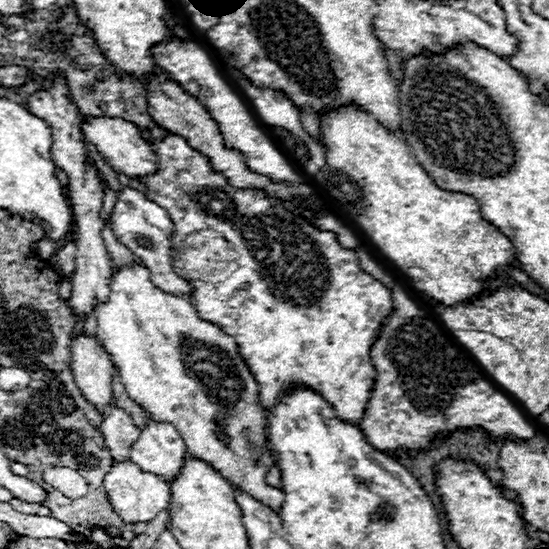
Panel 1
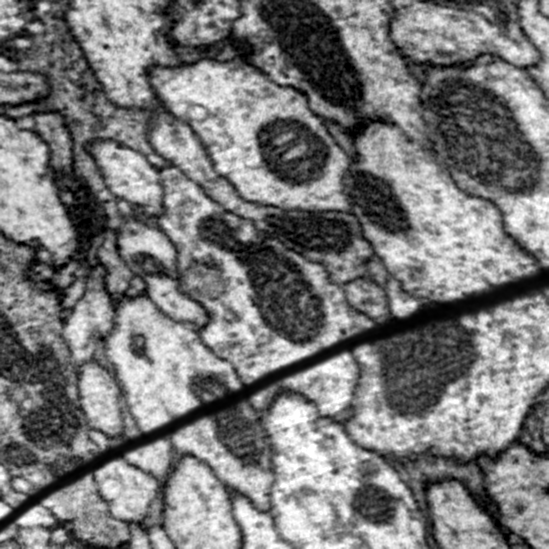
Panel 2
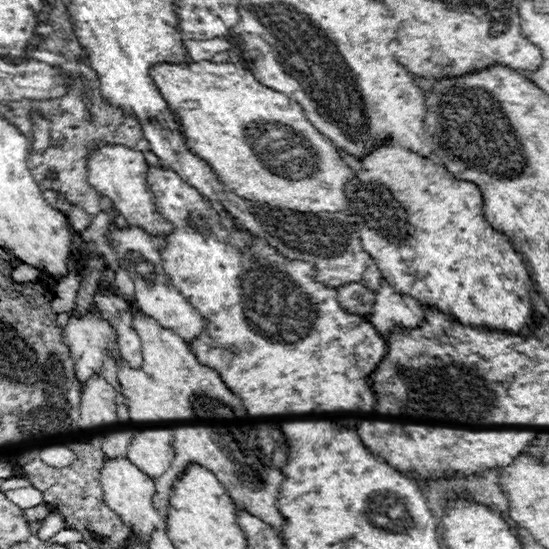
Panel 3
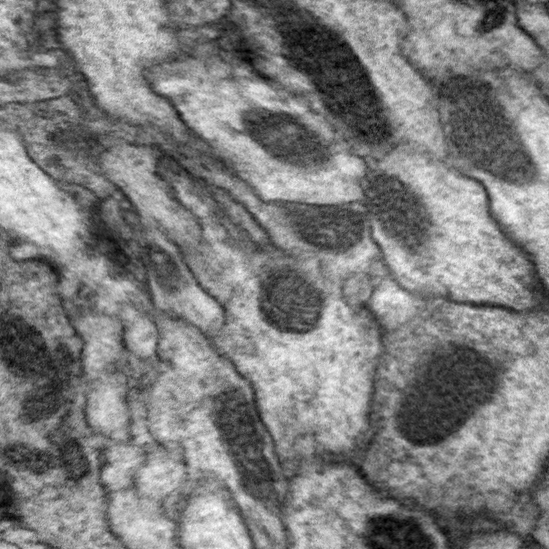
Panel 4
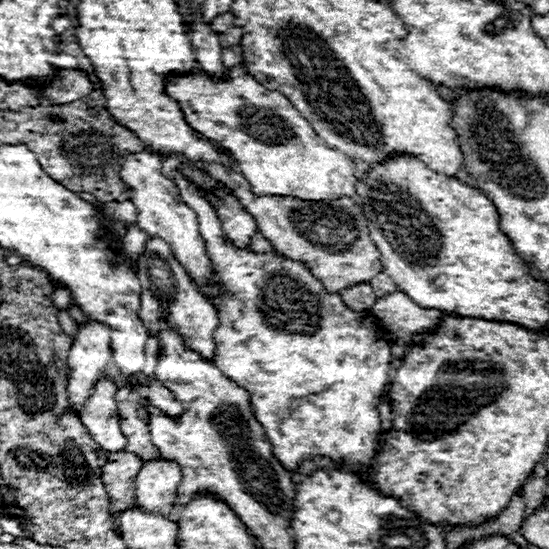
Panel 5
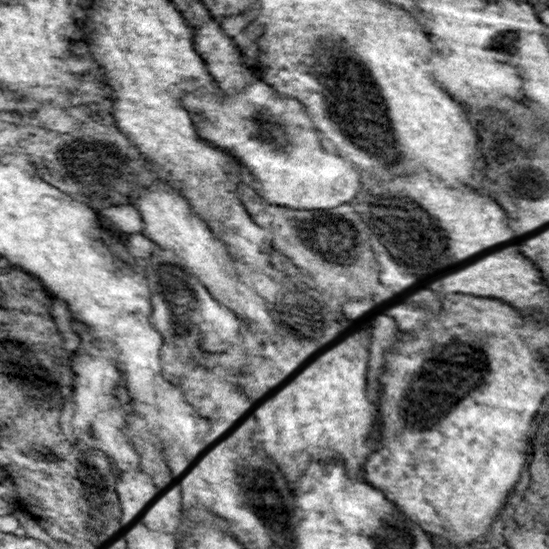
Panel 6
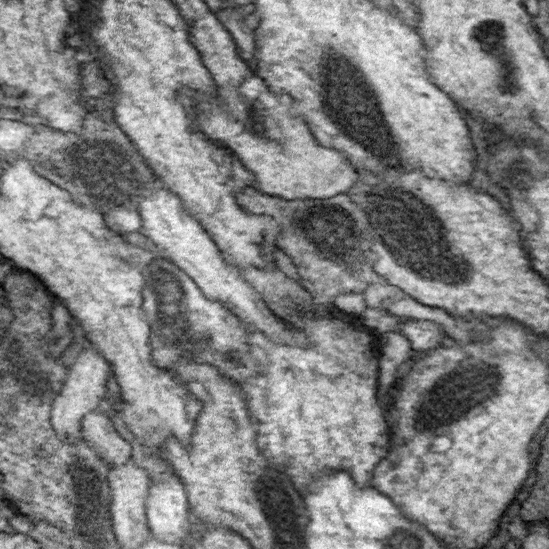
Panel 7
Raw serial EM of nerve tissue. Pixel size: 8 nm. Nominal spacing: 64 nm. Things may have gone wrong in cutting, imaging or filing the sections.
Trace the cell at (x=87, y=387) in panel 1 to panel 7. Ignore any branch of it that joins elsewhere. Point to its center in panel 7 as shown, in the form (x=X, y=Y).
(x=97, y=431)

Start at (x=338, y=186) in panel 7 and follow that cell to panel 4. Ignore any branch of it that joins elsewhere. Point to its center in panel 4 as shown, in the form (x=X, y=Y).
(x=248, y=122)

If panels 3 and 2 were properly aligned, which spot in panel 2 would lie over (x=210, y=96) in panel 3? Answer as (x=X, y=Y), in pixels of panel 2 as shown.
(x=217, y=101)

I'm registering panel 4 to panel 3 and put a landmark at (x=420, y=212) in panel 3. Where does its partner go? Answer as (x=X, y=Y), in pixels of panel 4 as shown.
(x=427, y=204)

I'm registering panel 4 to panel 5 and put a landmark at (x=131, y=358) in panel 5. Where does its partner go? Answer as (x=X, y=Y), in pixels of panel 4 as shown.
(x=144, y=358)

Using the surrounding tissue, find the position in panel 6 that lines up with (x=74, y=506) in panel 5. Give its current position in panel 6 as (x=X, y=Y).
(x=89, y=506)

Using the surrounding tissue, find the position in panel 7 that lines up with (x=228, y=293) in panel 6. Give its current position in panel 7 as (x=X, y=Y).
(x=214, y=283)

